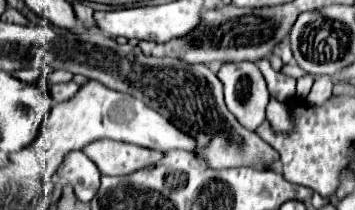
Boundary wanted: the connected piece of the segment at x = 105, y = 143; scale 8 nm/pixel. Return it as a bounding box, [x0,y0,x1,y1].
[82,140,164,176]

